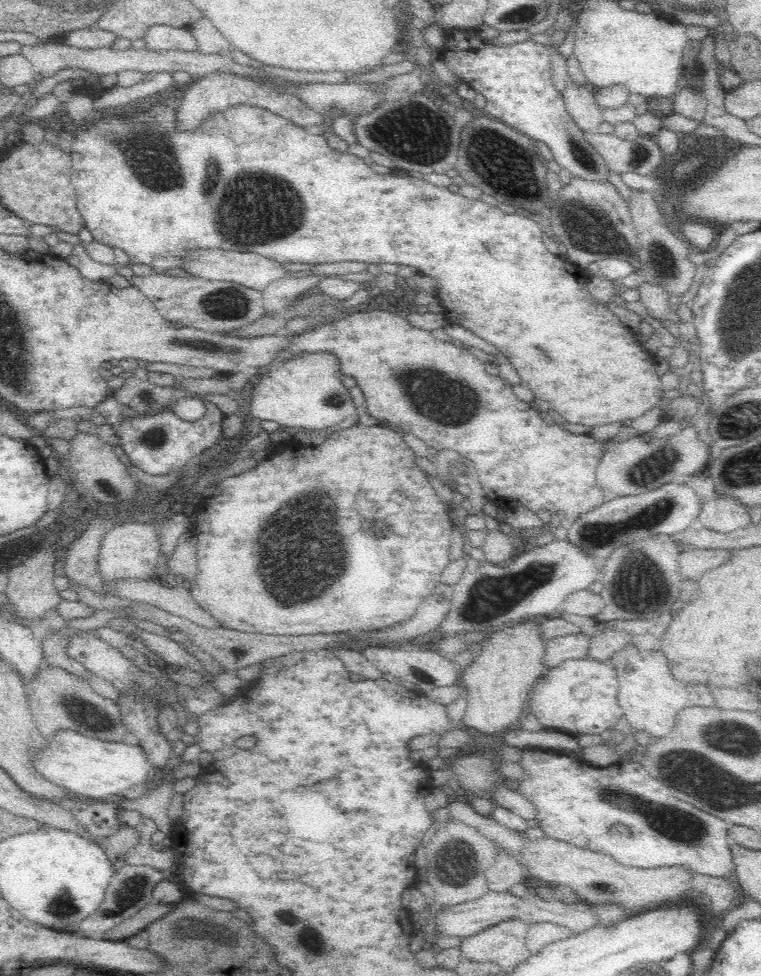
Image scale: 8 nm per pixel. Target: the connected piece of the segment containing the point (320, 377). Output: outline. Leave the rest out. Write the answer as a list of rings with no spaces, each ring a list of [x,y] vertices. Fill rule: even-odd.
[[[326,352],[302,354],[262,371],[250,396],[250,414],[256,420],[273,420],[290,430],[323,430],[357,415],[348,389],[342,385],[338,358]]]

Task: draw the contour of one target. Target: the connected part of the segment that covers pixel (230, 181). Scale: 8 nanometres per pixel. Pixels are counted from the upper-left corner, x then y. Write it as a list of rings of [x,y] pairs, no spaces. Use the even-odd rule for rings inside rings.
[[[236,105],[226,109],[225,111],[220,111],[211,117],[208,117],[195,131],[180,131],[180,129],[176,129],[176,117],[170,118],[170,120],[162,120],[162,116],[158,116],[156,114],[156,110],[152,110],[152,112],[144,112],[136,113],[135,115],[129,117],[119,117],[116,119],[112,117],[108,121],[101,121],[98,118],[90,119],[85,127],[79,129],[77,133],[73,136],[72,141],[72,186],[75,188],[76,193],[76,206],[82,218],[84,219],[84,226],[88,228],[93,236],[93,240],[106,246],[112,247],[114,250],[117,248],[121,248],[128,256],[129,261],[132,264],[140,264],[140,265],[148,265],[151,267],[150,270],[154,270],[153,274],[160,274],[162,276],[166,276],[169,270],[175,268],[181,268],[181,264],[183,263],[183,256],[190,251],[197,250],[208,250],[208,249],[222,249],[222,250],[232,250],[236,252],[253,252],[259,254],[260,256],[265,256],[266,258],[270,258],[280,263],[291,263],[291,262],[308,262],[308,264],[324,264],[324,263],[338,263],[348,260],[356,260],[356,262],[368,262],[372,265],[372,268],[375,269],[381,262],[390,262],[390,264],[406,264],[406,266],[412,266],[414,270],[418,272],[418,279],[423,283],[427,283],[429,281],[433,281],[438,283],[440,290],[438,292],[438,298],[442,300],[442,304],[444,305],[444,314],[449,320],[450,324],[459,325],[461,327],[466,328],[466,330],[470,330],[483,338],[486,342],[494,345],[496,349],[500,352],[504,353],[506,357],[508,357],[508,361],[513,364],[514,368],[518,370],[518,374],[521,378],[521,383],[526,385],[532,392],[535,394],[537,403],[544,407],[548,407],[548,402],[552,404],[552,410],[556,410],[562,418],[566,418],[568,422],[572,422],[572,424],[582,424],[583,426],[588,426],[590,429],[594,426],[606,426],[606,424],[613,424],[614,422],[622,423],[625,420],[638,419],[646,414],[648,410],[654,408],[657,404],[659,404],[664,396],[665,389],[663,388],[663,384],[661,383],[661,376],[656,372],[656,368],[654,367],[654,363],[657,361],[657,357],[647,353],[642,349],[642,344],[637,343],[634,340],[633,330],[622,323],[618,316],[615,316],[606,305],[602,305],[600,302],[596,301],[589,294],[587,283],[589,280],[588,271],[586,269],[580,268],[579,265],[570,264],[570,262],[566,262],[566,260],[562,260],[562,258],[556,258],[554,254],[550,254],[546,248],[544,248],[544,244],[542,244],[542,230],[540,230],[540,226],[534,222],[534,220],[530,220],[530,218],[524,218],[524,216],[518,216],[518,214],[504,214],[502,210],[498,210],[498,208],[494,208],[494,206],[488,206],[488,204],[484,204],[483,201],[478,200],[470,200],[464,196],[462,196],[457,189],[452,187],[438,187],[434,184],[426,181],[425,179],[419,178],[415,174],[409,174],[408,176],[396,176],[393,173],[389,174],[376,174],[376,172],[372,172],[366,164],[364,164],[364,154],[353,155],[345,152],[337,152],[332,149],[326,143],[326,138],[322,138],[322,136],[312,136],[312,134],[308,134],[308,132],[304,132],[304,128],[296,126],[294,123],[280,117],[280,115],[276,115],[276,113],[272,113],[264,108],[251,107],[248,105]]]

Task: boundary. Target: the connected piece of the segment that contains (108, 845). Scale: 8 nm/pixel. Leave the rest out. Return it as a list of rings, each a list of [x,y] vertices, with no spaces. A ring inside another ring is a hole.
[[[124,826],[122,830],[113,835],[102,836],[102,838],[92,838],[92,841],[96,845],[100,845],[110,863],[116,872],[119,868],[122,868],[125,864],[125,854],[128,850],[134,848],[138,844],[138,833],[134,827]]]

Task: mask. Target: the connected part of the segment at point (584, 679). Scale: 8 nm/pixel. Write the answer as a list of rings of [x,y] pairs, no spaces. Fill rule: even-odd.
[[[563,660],[556,668],[547,668],[548,674],[540,676],[529,692],[530,706],[527,711],[536,718],[544,728],[556,728],[566,732],[582,734],[600,734],[608,728],[614,728],[622,718],[622,710],[616,702],[618,680],[616,670],[597,660]],[[588,686],[598,696],[588,696]],[[604,724],[604,726],[594,726]],[[614,724],[614,726],[612,726]]]

